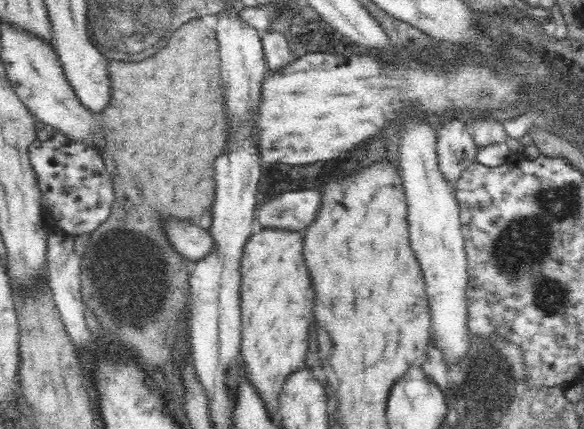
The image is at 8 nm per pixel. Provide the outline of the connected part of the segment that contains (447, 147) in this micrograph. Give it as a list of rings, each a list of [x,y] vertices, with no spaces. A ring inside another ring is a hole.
[[[457,119],[441,125],[437,129],[437,135],[439,139],[436,152],[441,173],[449,182],[455,184],[463,170],[476,161],[478,147],[465,125]]]

